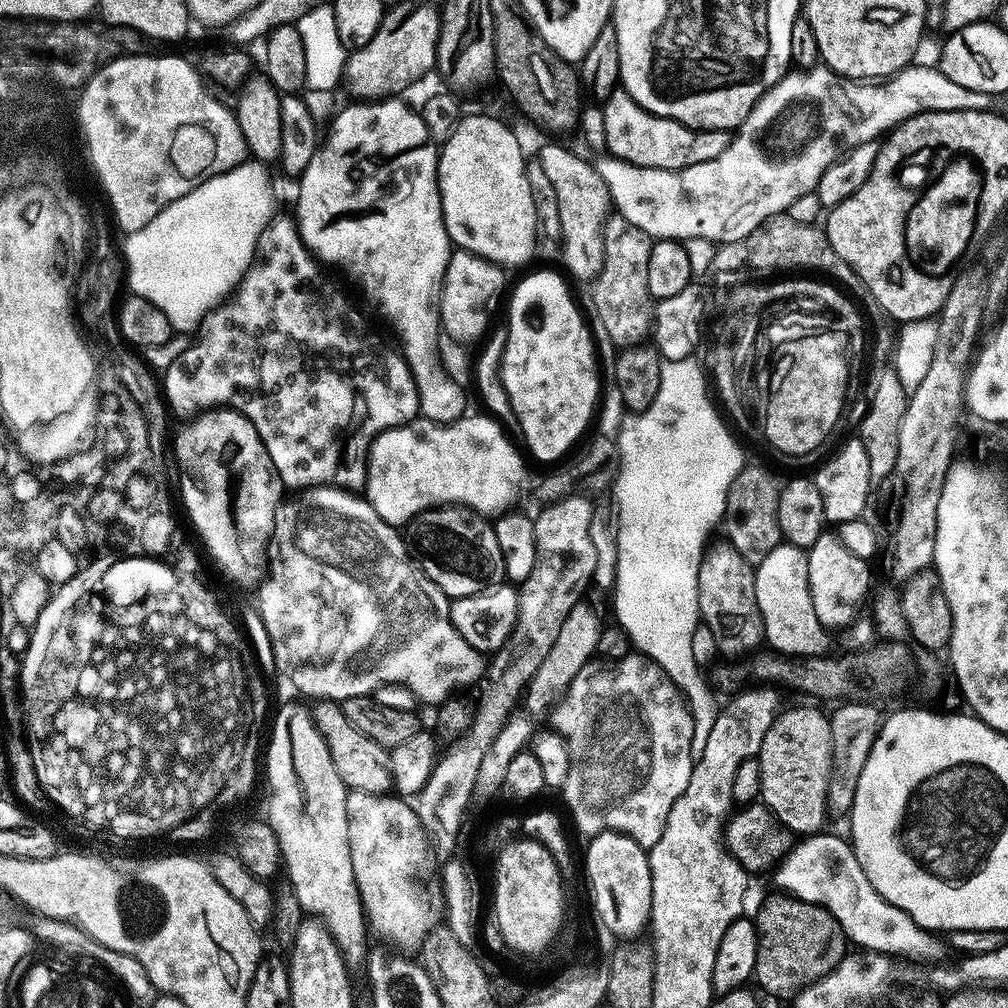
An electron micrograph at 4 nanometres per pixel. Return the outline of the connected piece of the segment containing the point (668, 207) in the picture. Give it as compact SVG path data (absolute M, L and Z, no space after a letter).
M827 66L792 70L753 106L718 158L673 170L638 168L625 160L617 160L611 154L604 154L600 161L595 161L594 167L608 187L615 211L642 229L647 236L656 240L681 242L706 239L722 245L746 238L746 234L750 234L750 230L757 228L763 220L787 213L794 198L802 198L802 194L814 192L822 174L826 174L826 170L841 159L842 154L857 148L859 144L883 137L903 120L909 120L919 112L965 112L971 108L980 110L985 107L984 100L985 93L966 90L966 86L950 82L950 78L946 78L939 67L909 66L883 82L850 80L847 76L839 76Z

